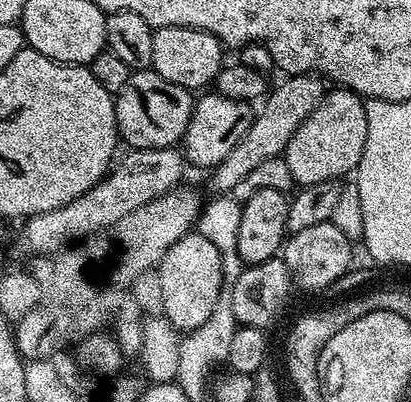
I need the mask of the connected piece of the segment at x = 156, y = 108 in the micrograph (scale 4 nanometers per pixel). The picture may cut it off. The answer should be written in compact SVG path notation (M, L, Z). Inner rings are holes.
M154 69L136 71L130 81L114 96L115 116L119 126L119 137L126 146L131 149L144 151L145 149L157 149L158 147L175 147L187 132L187 126L191 120L193 106L192 92L181 85L173 85L173 81L165 81Z

